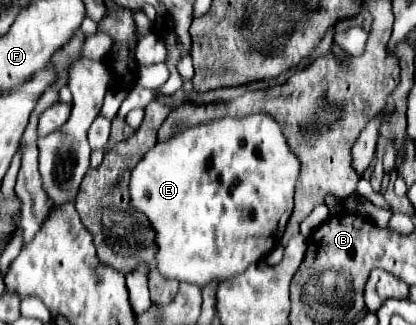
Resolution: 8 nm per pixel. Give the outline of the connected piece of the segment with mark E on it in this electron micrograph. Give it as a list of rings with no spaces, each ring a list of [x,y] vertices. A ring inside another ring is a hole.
[[[261,112],[261,114],[247,114],[243,118],[219,118],[219,120],[211,120],[207,124],[199,124],[199,126],[191,126],[185,128],[181,132],[177,132],[175,136],[171,136],[165,142],[157,142],[139,162],[137,166],[131,170],[131,178],[129,178],[129,196],[131,196],[131,208],[135,208],[137,212],[143,212],[153,230],[155,230],[155,244],[157,244],[157,252],[155,252],[155,266],[159,270],[161,276],[165,278],[175,278],[179,282],[189,282],[189,284],[211,284],[211,282],[223,282],[229,280],[237,274],[243,274],[251,264],[267,258],[271,254],[271,250],[281,242],[281,236],[285,232],[285,226],[293,214],[293,206],[295,206],[295,188],[297,188],[297,180],[301,174],[301,160],[293,154],[293,150],[287,144],[287,138],[281,130],[281,124],[271,118],[271,114]]]

